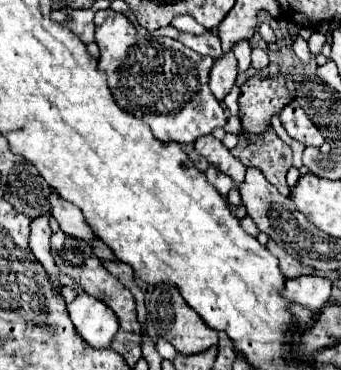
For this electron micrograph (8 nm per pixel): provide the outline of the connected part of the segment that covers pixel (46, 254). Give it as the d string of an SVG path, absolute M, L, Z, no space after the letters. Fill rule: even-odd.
M41 215L31 219L31 237L29 237L29 247L33 251L33 255L41 261L41 265L47 269L47 273L51 275L51 281L55 285L55 289L59 291L59 283L57 283L57 271L59 267L55 265L53 257L51 257L51 249L49 249L49 239L51 239L51 229L49 229L49 215Z

